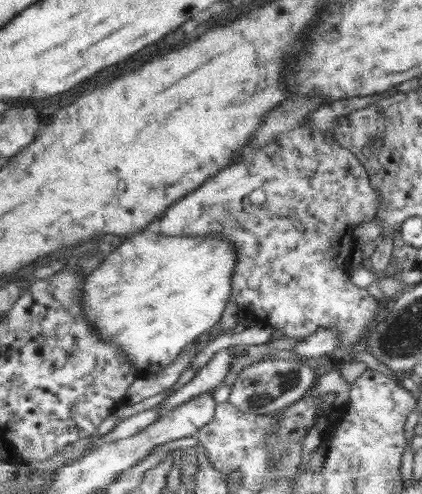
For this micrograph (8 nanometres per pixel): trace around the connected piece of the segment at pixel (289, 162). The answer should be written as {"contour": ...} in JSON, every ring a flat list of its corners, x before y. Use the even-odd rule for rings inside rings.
{"contour":[[304,118,299,127,277,136,258,150,249,150,247,153,244,153,243,157,240,157,235,163,224,167,217,175,207,180,194,192,187,194,185,198,181,198,170,205,169,210,163,214,158,224,160,224,160,234,163,236,212,237,212,235,220,235,220,233,226,235,226,240,230,240,230,243,238,249,236,250,236,253,238,253,238,264,236,264,236,270,232,274,230,302,233,302,238,307,238,311,242,310,245,313,252,313,255,324,272,326,274,331,284,332,290,338,304,339,310,336,310,334,314,334,320,327,336,327,339,330,337,333,341,340,337,348,340,348,340,350,348,348,349,352,351,352,354,350,352,348,369,333,369,330,372,328,370,324,374,321,378,322,383,317,388,306,388,304,376,300,366,289,355,286,349,281,350,265,347,257,348,248,355,243,355,238,353,237,354,229,356,229,359,223,374,220,380,204,381,196,377,188,371,183,371,174,366,170,363,162,355,154,352,154,351,150,337,143,332,130,315,131,306,124,306,118],[258,188,264,190,266,200,261,204,251,203,248,196,252,194,253,190,258,190]]}

